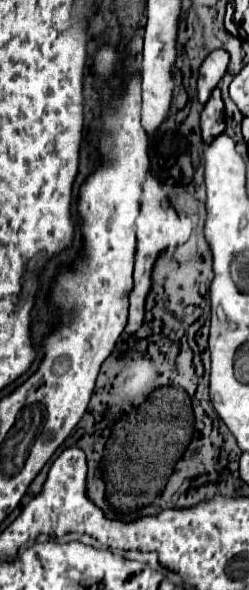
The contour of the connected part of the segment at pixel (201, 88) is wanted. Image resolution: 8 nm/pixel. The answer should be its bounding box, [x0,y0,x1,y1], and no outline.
[198,49,228,105]

